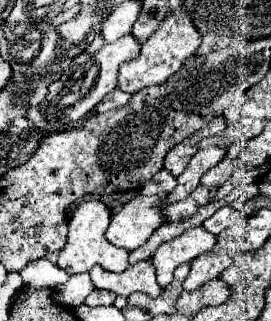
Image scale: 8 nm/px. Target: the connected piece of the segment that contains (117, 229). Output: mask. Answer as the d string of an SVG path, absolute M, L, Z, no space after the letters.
M159 194L137 195L129 203L125 203L123 209L111 217L107 241L127 251L141 247L151 237L151 233L163 225L161 209L155 207L161 199L162 195Z

